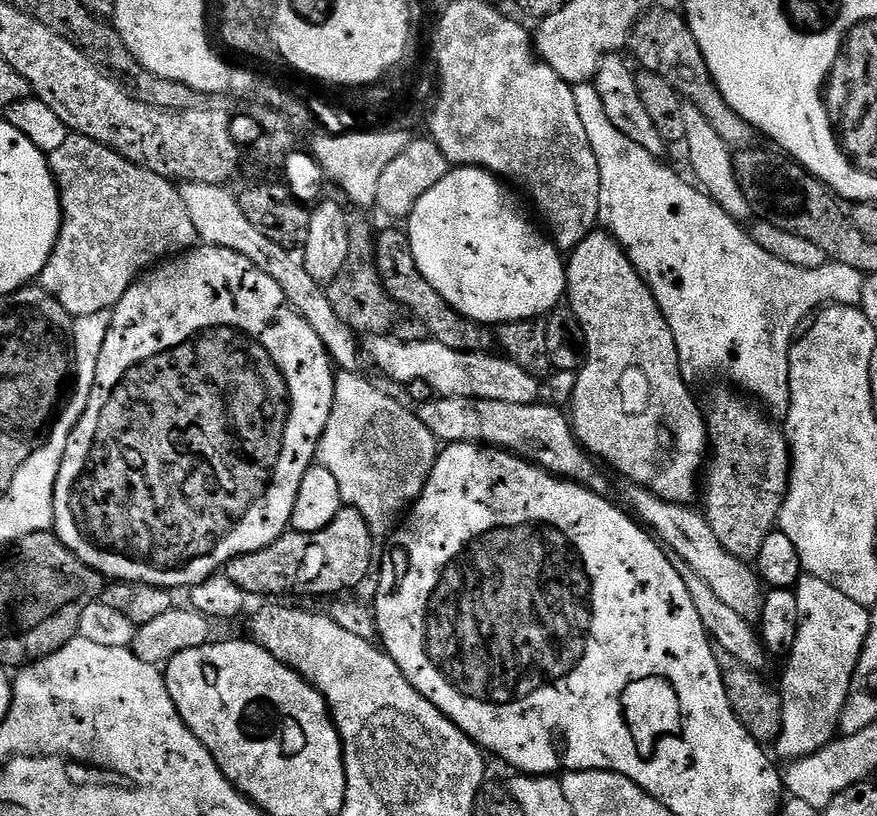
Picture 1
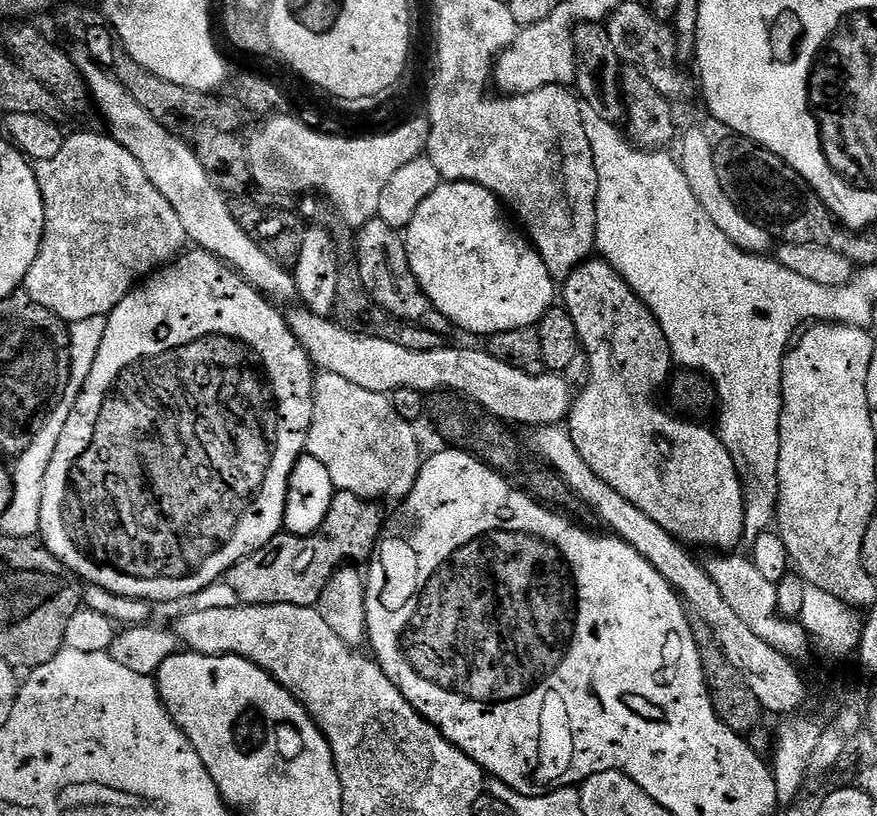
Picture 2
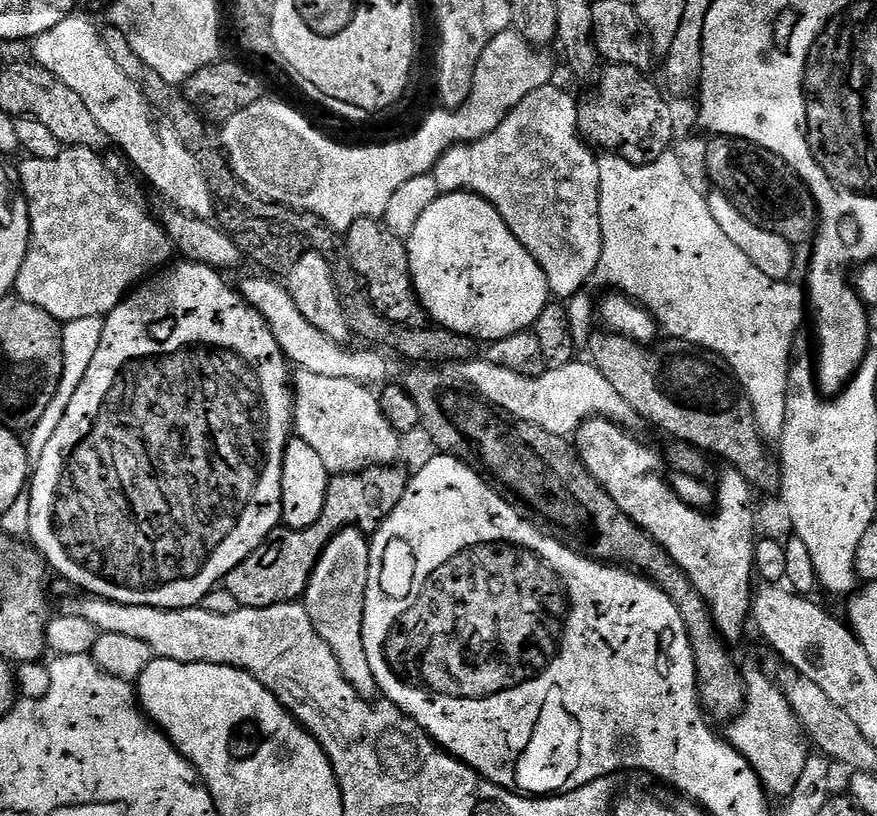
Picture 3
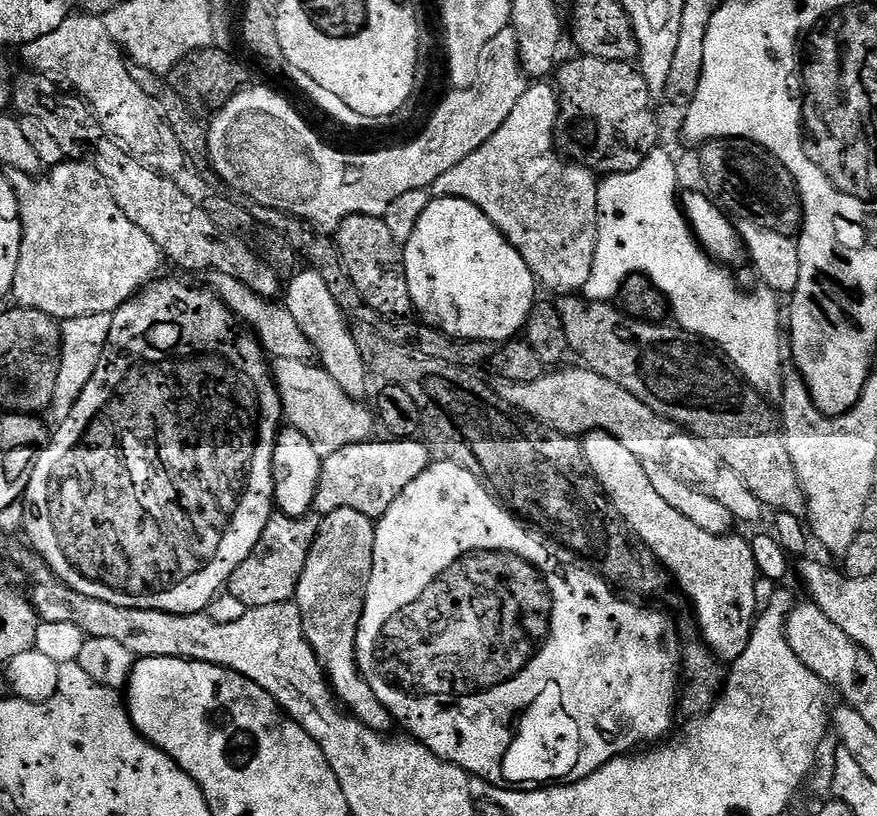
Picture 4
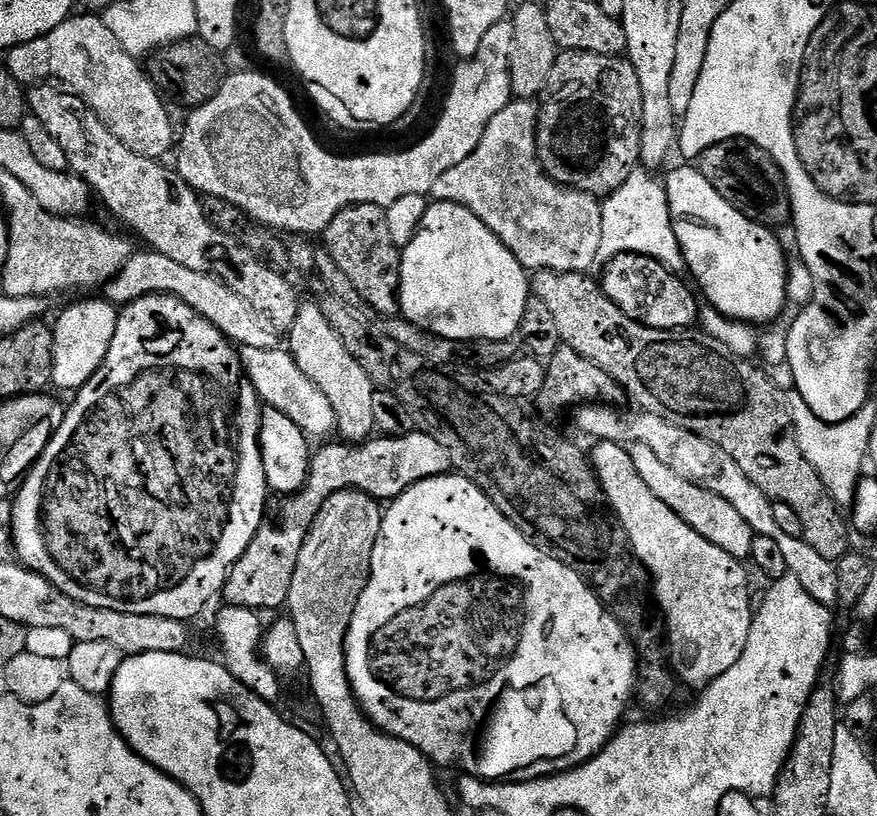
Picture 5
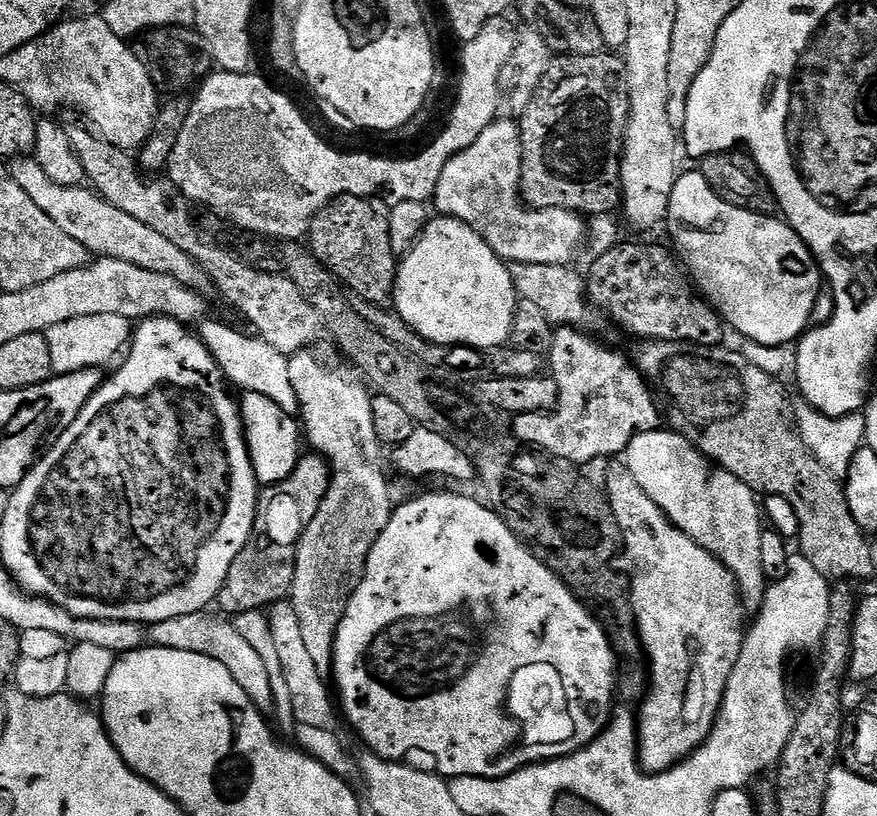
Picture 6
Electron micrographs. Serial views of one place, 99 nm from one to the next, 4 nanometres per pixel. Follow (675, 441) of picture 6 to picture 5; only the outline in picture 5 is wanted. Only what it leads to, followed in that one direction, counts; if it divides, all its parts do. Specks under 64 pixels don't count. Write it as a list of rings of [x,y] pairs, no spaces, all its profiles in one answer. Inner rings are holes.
[[[634,444],[631,445],[630,451],[634,470],[638,470],[638,474],[642,474],[642,482],[646,482],[646,486],[650,486],[650,490],[654,490],[654,494],[658,498],[662,498],[662,502],[666,502],[666,506],[670,506],[670,510],[674,510],[674,514],[678,514],[678,518],[682,518],[682,522],[686,522],[691,528],[698,530],[698,534],[702,534],[702,538],[714,542],[714,546],[722,546],[722,550],[726,550],[726,554],[730,554],[736,560],[744,562],[751,557],[754,534],[750,530],[750,526],[746,526],[746,518],[742,518],[742,514],[738,514],[738,510],[734,510],[734,506],[730,506],[730,502],[726,502],[726,498],[718,498],[718,494],[710,494],[706,490],[678,478],[673,472],[669,472],[666,466],[662,466],[662,462],[654,454],[654,450],[650,450],[650,446]]]

